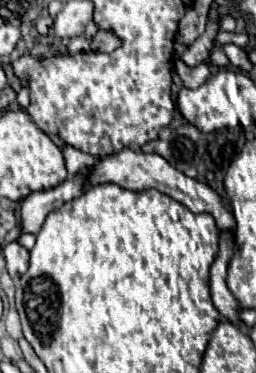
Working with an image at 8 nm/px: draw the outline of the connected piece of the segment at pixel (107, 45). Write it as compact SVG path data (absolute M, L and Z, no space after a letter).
M98 31L90 41L90 49L100 51L100 53L112 53L118 45L120 45L118 37L112 35L110 31Z

